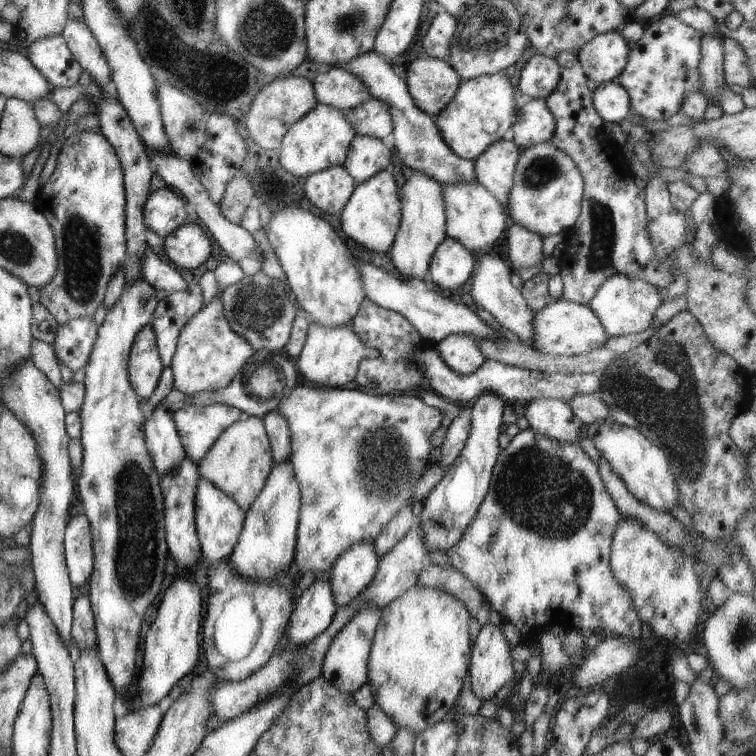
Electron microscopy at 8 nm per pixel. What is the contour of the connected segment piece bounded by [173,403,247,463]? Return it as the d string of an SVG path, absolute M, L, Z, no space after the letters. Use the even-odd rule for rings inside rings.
M221 403L183 405L174 412L173 422L184 453L194 463L198 463L227 425L245 417L244 412Z

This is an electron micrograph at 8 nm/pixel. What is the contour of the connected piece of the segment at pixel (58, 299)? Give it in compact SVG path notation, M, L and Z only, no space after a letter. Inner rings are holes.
M83 132L69 136L58 150L53 172L37 194L38 208L50 224L56 248L56 269L51 280L38 288L38 302L53 315L58 327L71 319L91 317L102 303L109 278L125 261L126 198L123 171L114 148L102 134Z

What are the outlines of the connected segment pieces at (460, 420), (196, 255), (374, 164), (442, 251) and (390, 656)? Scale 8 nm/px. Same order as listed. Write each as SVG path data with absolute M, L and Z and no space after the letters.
M462 407L459 414L451 419L446 430L443 442L440 444L440 458L437 461L438 466L449 466L455 462L455 458L463 448L471 424L471 409Z
M187 220L164 236L162 247L165 256L175 266L191 270L207 260L211 252L211 241L208 239L208 232L199 225Z
M355 135L350 140L342 165L355 184L359 185L371 175L383 171L392 152L393 150L387 149L378 138Z
M445 237L429 261L429 276L439 288L449 290L453 297L464 287L473 270L472 252L451 237Z
M417 583L410 586L404 593L393 599L385 606L385 608L383 608L383 610L381 610L381 617L379 617L379 622L377 623L374 635L372 636L372 643L367 659L367 684L372 690L374 704L392 720L392 723L397 729L405 727L407 730L417 734L424 731L427 727L447 719L452 712L457 695L459 694L461 685L464 681L464 674L467 673L468 664L470 662L470 648L472 647L469 634L470 618L471 616L469 611L465 608L465 605L462 602L459 602L454 596L451 596L446 592L421 586Z

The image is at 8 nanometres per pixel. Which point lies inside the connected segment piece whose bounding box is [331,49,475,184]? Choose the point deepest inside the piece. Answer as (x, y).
(416, 138)

